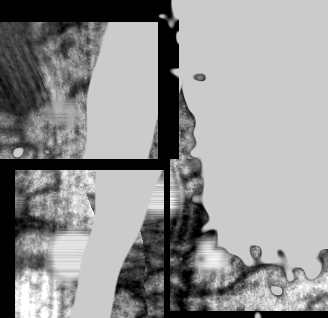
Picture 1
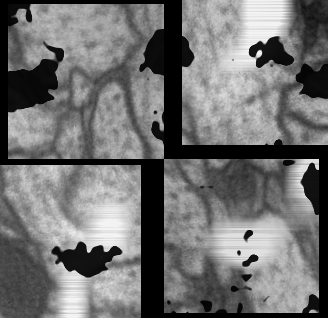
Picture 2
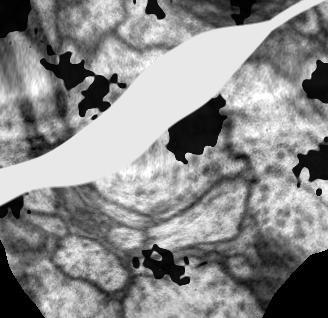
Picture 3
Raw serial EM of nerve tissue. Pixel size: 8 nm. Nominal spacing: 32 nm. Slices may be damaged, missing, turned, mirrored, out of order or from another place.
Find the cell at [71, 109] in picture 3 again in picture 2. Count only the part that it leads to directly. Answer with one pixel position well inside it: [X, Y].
[129, 198]

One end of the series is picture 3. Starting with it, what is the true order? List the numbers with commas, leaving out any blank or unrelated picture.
3, 1, 2

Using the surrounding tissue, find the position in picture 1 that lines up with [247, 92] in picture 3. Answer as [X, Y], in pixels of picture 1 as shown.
[93, 45]

